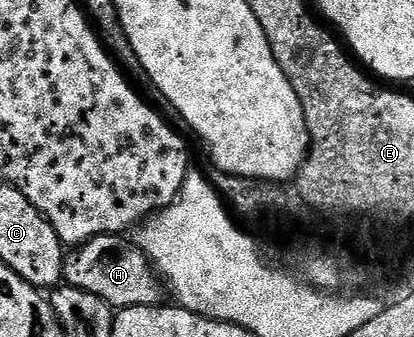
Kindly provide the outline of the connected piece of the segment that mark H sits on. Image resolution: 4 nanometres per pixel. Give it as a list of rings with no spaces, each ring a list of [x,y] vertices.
[[[118,235],[98,236],[88,244],[78,245],[75,252],[66,257],[63,266],[63,280],[77,290],[89,290],[89,294],[97,294],[112,310],[162,305],[165,284],[151,259],[138,246],[130,248],[122,244]]]

